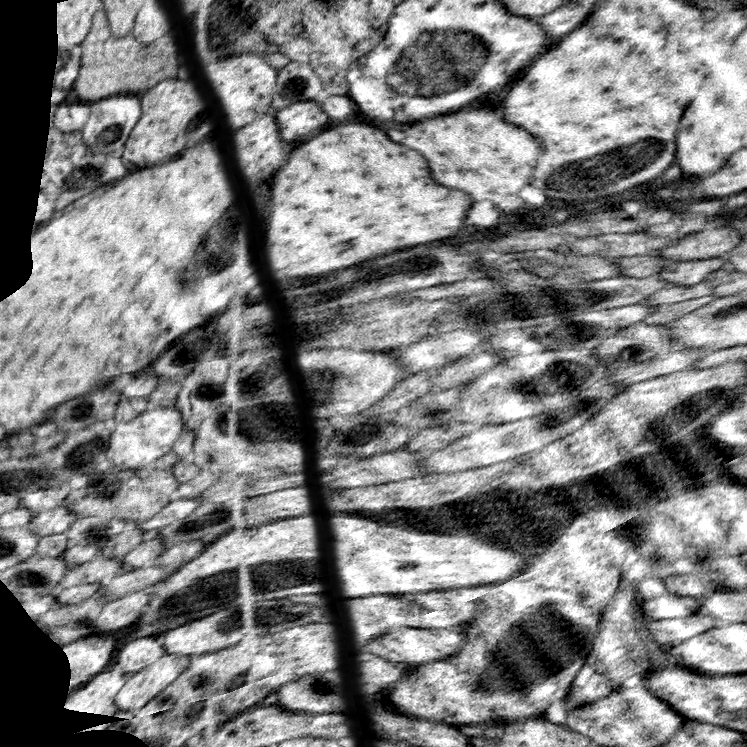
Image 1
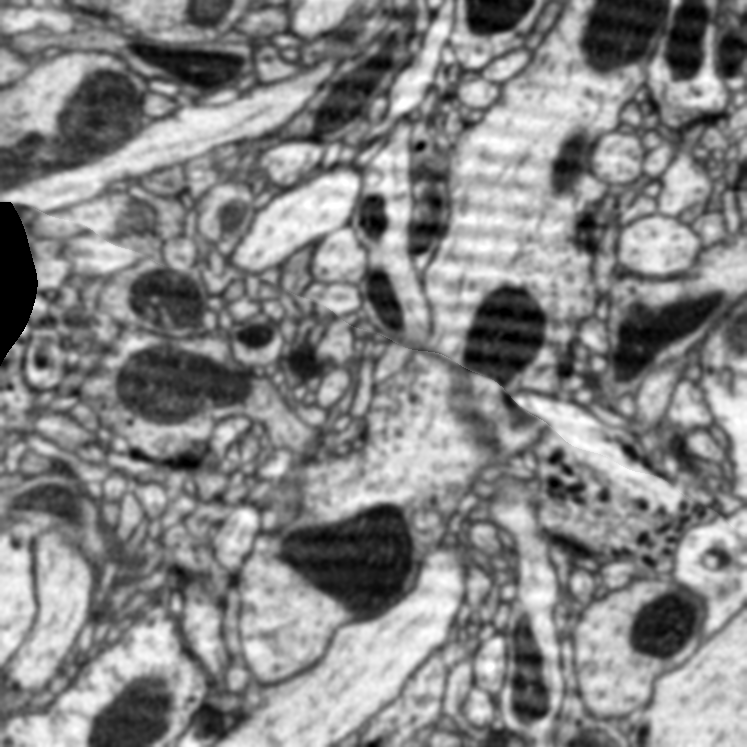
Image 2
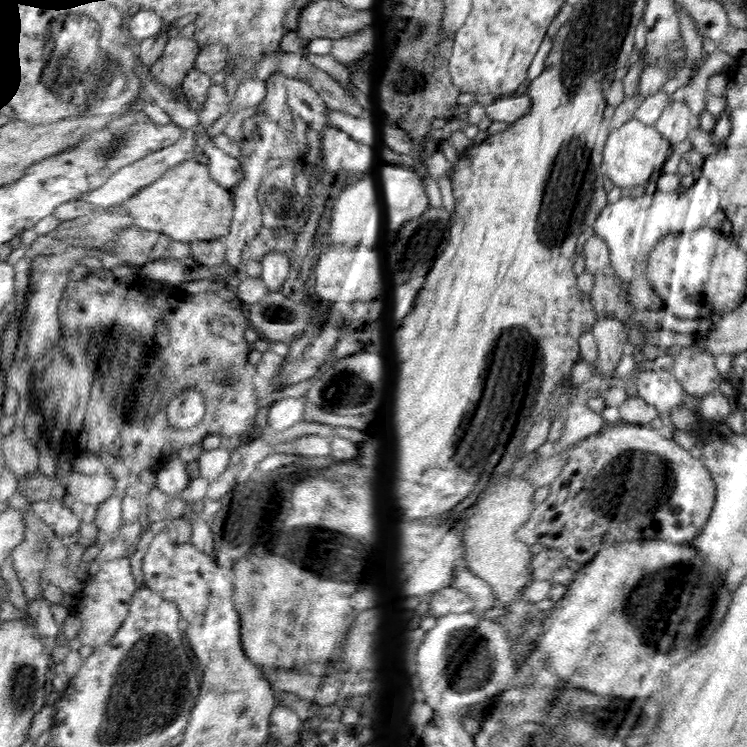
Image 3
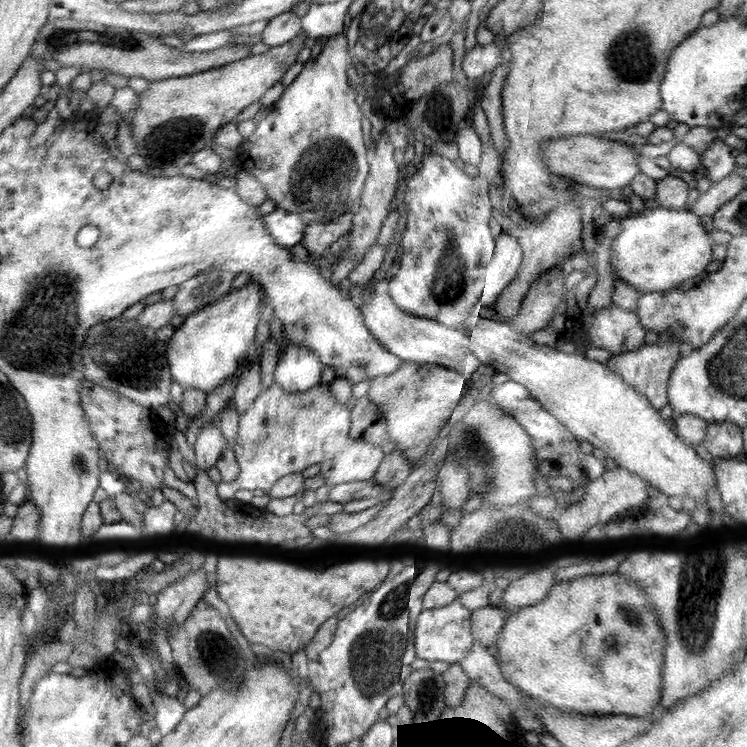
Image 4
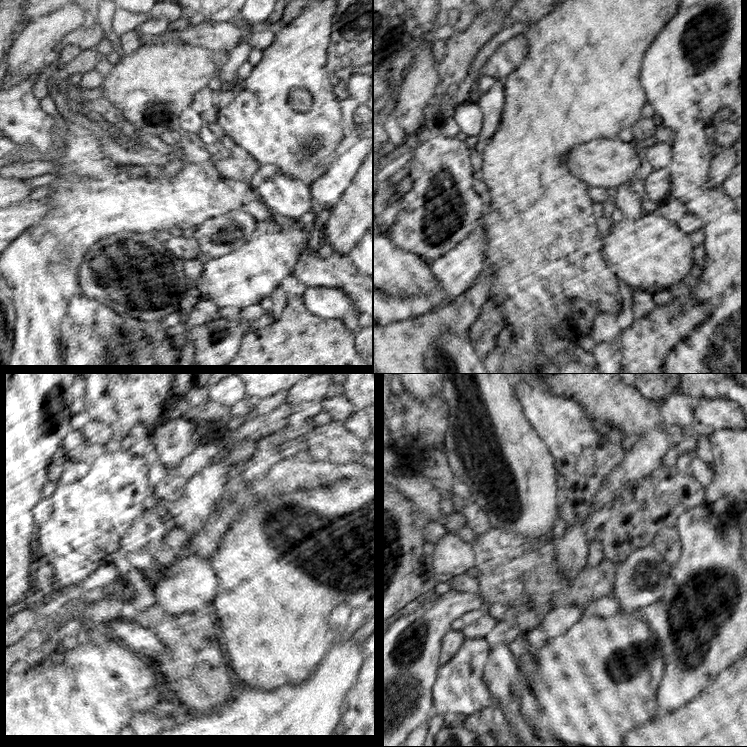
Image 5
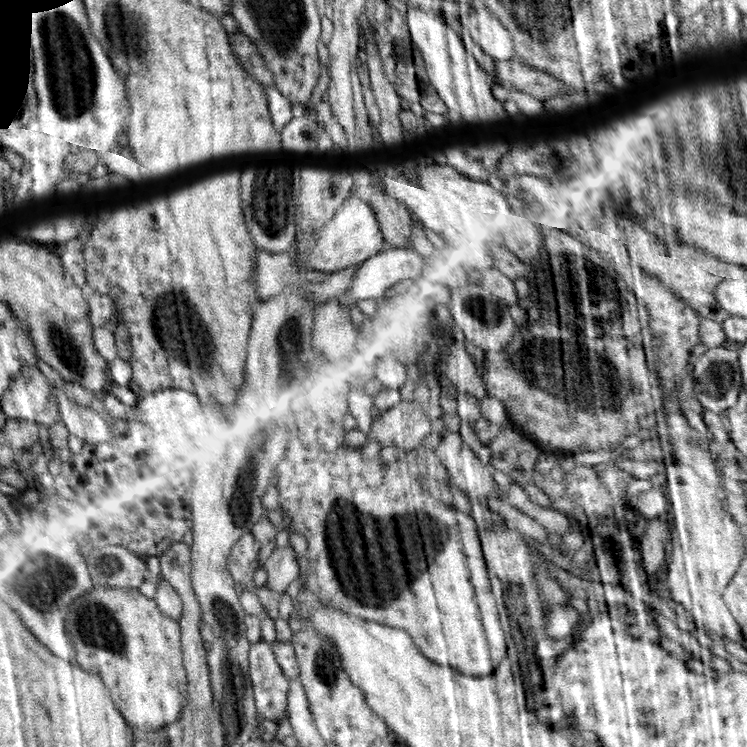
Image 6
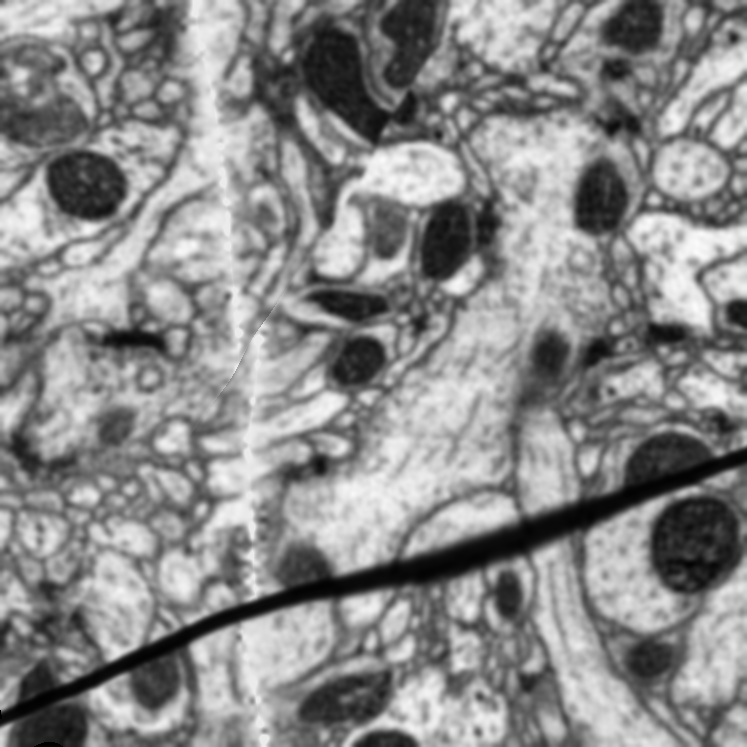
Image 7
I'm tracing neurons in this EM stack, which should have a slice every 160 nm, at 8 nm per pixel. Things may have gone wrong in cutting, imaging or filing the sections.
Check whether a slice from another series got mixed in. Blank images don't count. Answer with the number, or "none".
1

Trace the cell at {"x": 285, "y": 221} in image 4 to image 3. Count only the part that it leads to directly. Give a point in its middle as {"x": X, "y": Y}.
{"x": 341, "y": 152}

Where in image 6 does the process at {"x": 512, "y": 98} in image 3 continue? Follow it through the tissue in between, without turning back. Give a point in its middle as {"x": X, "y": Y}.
{"x": 297, "y": 138}

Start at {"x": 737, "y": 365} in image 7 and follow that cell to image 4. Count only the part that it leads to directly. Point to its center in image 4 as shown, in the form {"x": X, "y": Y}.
{"x": 721, "y": 441}

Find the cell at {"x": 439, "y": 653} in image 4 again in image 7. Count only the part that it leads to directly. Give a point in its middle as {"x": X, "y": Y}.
{"x": 464, "y": 596}

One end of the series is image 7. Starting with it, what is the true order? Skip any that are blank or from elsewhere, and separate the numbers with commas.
7, 3, 2, 6, 5, 4

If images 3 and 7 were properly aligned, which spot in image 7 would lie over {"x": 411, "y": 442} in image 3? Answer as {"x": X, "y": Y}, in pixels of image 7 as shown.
{"x": 472, "y": 412}

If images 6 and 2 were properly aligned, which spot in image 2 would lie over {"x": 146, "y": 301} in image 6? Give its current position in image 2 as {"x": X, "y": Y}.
{"x": 539, "y": 311}

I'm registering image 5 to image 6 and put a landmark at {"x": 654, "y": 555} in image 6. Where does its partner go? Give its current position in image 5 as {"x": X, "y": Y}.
{"x": 50, "y": 556}

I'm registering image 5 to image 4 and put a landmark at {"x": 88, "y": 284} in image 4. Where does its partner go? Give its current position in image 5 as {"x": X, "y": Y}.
{"x": 110, "y": 209}

